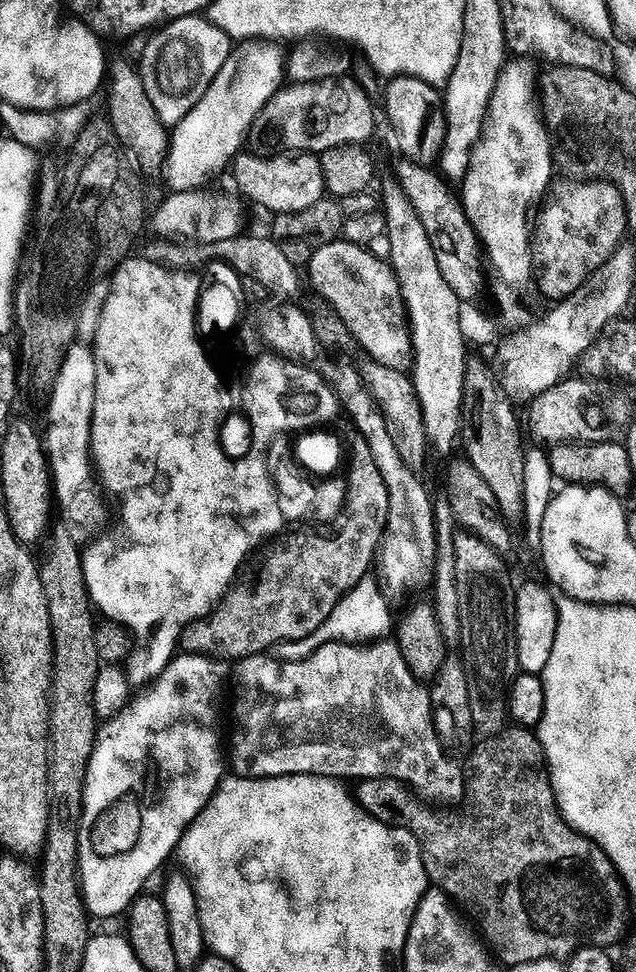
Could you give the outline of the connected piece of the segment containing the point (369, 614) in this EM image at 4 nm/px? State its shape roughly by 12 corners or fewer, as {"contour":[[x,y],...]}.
{"contour":[[366,576],[314,633],[280,642],[285,662],[328,643],[383,639],[390,612],[379,581]]}

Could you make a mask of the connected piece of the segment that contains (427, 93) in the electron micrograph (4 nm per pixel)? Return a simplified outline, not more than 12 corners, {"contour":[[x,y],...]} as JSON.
{"contour":[[413,76],[387,81],[383,110],[412,166],[441,159],[445,97]]}

